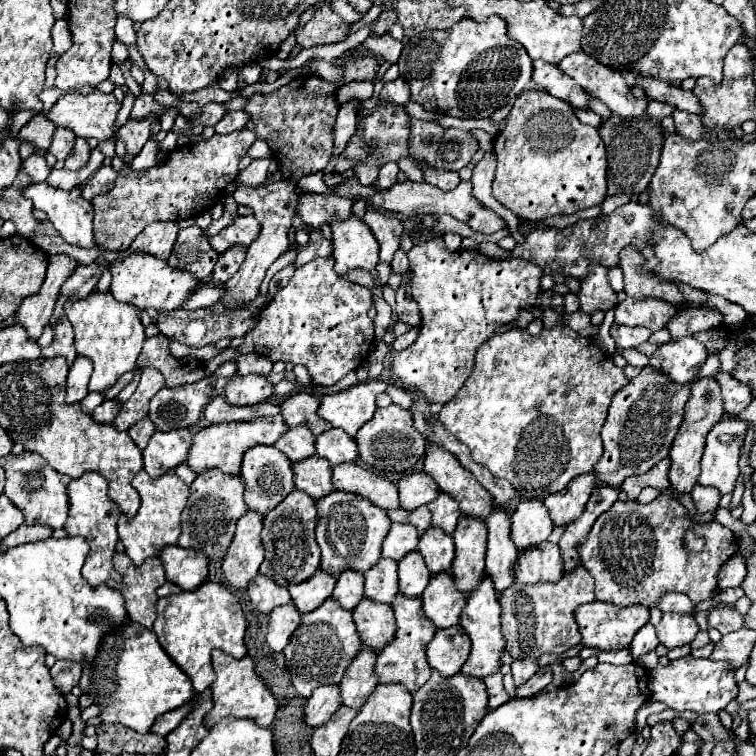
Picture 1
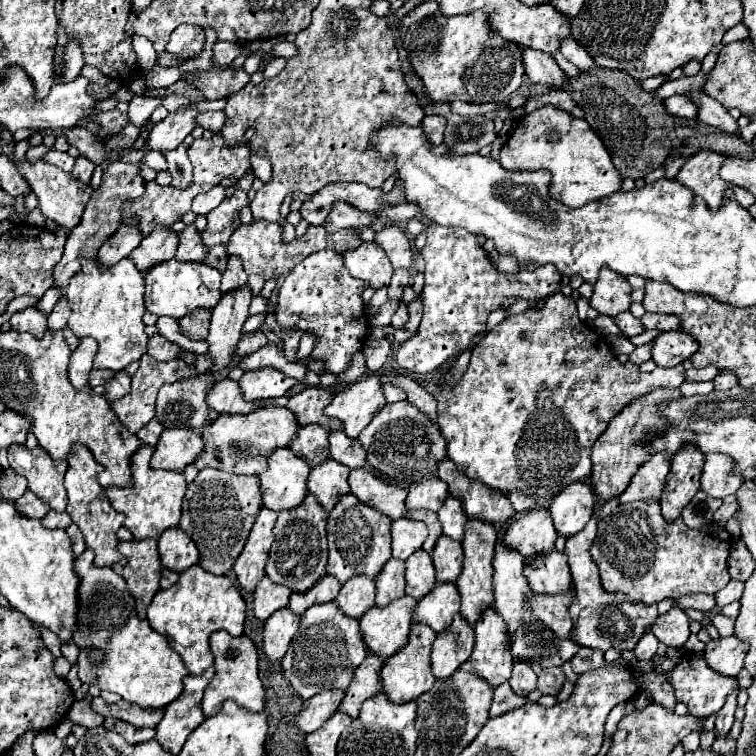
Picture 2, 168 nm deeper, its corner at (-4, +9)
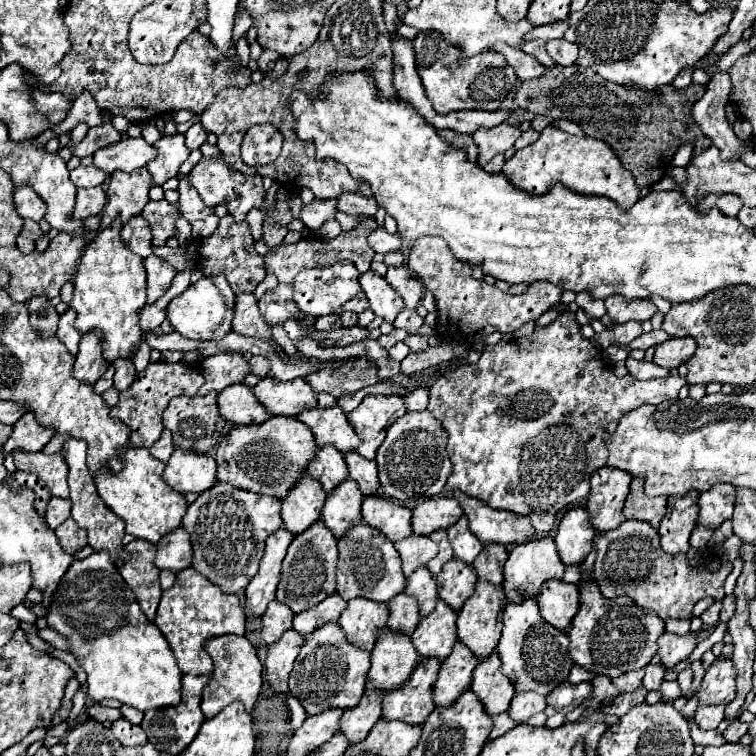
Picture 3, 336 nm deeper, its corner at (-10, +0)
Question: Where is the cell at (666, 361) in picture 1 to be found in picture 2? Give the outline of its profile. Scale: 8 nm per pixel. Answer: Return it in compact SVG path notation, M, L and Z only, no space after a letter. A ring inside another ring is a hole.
M665 331L665 333L659 333L651 341L651 345L653 345L653 349L651 349L653 361L659 367L681 365L685 359L689 359L697 351L697 343L685 331Z

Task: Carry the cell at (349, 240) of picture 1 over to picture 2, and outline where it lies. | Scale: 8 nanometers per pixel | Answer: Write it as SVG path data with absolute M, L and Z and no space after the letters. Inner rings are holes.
M363 243L359 249L349 251L343 255L345 267L355 279L363 279L369 283L371 289L387 287L393 275L393 267L389 265L389 259L377 249L375 243Z

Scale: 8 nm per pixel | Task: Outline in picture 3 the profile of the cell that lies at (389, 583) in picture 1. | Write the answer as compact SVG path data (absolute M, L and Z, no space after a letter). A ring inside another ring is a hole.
M399 592L387 606L389 606L389 622L387 622L389 628L405 634L413 634L419 622L419 610L415 598L411 598L405 592Z

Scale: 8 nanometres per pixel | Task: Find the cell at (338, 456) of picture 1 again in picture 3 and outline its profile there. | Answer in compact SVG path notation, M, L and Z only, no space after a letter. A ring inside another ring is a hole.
M347 452L343 454L343 458L349 468L349 478L353 478L359 484L359 490L363 492L363 496L375 494L379 488L377 464L373 460L365 460L357 452Z

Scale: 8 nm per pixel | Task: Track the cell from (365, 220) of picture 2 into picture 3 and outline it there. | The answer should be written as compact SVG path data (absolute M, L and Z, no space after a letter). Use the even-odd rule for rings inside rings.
M375 228L375 232L371 232L367 236L367 242L369 246L375 250L375 252L391 252L391 250L399 250L401 246L405 246L403 238L399 238L399 234L389 234L385 228Z

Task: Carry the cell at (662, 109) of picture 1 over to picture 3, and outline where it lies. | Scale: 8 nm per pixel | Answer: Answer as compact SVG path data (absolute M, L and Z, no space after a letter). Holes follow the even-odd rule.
M715 74L715 78L709 82L707 94L703 94L703 98L691 108L691 118L695 118L695 124L703 130L703 134L711 138L711 142L721 150L723 158L739 158L741 150L747 148L747 144L735 138L733 128L725 118L729 92L729 74Z

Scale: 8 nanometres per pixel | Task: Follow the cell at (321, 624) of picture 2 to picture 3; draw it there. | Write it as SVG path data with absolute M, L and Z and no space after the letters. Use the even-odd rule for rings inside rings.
M337 622L319 626L311 638L305 640L295 666L289 674L289 692L301 700L307 714L319 714L327 708L353 708L359 704L369 670L369 652L359 650L347 642Z

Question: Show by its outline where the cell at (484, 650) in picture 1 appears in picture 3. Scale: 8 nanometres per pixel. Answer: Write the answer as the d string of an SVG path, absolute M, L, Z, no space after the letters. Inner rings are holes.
M497 650L491 658L479 660L477 670L473 672L471 690L477 694L489 714L499 714L509 708L515 688L511 688L511 680L501 672Z

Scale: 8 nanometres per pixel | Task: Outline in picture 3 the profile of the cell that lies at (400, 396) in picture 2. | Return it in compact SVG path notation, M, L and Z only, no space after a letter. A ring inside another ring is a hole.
M417 388L415 392L403 396L403 402L405 402L407 410L419 412L419 410L425 410L425 408L427 408L427 396L429 396L427 388Z

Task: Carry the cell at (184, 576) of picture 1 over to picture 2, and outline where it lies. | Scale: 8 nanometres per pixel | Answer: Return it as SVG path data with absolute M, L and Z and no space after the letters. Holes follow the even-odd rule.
M179 527L165 529L159 537L159 559L171 571L185 571L199 561L199 551L191 537Z

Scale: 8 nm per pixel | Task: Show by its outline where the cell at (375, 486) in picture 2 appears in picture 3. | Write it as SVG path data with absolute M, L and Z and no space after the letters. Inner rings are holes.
M375 494L371 498L363 498L361 514L369 526L379 528L393 542L413 532L411 530L411 510L391 502L389 498L381 498Z

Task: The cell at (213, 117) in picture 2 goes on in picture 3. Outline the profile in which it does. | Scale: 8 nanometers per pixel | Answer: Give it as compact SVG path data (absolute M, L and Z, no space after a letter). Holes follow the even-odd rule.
M195 122L195 124L189 126L189 130L185 132L185 144L189 146L189 150L199 148L205 140L207 140L207 130L203 128L201 122Z

